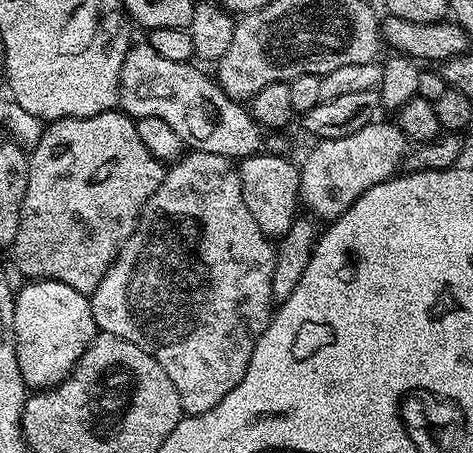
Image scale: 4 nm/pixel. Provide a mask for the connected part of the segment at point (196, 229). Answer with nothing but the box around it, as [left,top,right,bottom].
[90,151,276,416]

